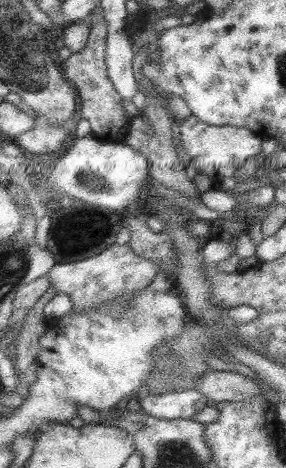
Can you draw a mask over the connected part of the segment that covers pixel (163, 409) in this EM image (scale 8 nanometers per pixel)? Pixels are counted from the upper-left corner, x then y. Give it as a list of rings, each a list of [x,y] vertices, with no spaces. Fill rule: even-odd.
[[[193,388],[165,389],[138,400],[143,413],[155,419],[192,419],[207,405],[207,399]]]

